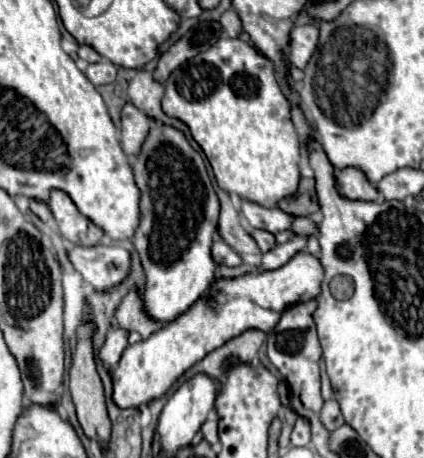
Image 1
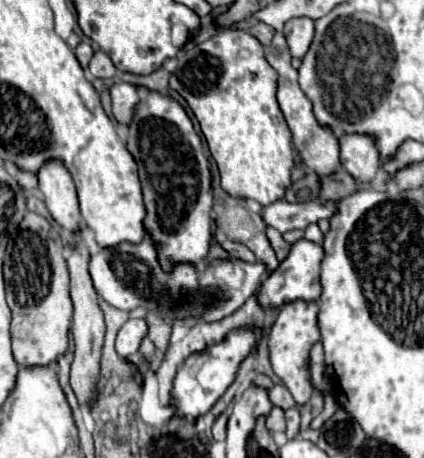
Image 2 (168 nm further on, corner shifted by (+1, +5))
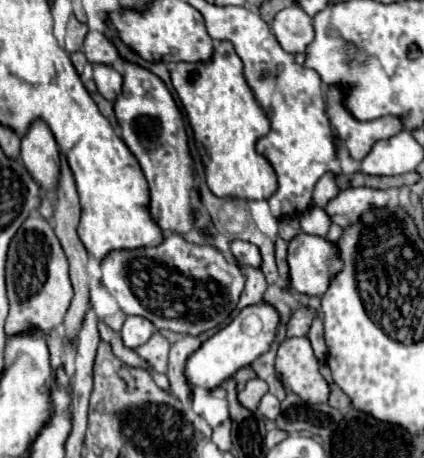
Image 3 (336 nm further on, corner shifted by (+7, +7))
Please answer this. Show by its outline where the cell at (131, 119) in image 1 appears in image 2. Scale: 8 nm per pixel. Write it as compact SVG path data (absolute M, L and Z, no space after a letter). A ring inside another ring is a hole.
M116 81L110 87L110 97L112 97L112 113L114 113L116 121L128 125L134 115L134 107L140 101L136 87L132 83Z

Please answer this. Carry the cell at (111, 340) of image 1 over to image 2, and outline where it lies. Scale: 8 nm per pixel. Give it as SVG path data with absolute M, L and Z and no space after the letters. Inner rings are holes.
M128 319L118 337L116 337L116 351L120 357L128 359L130 355L138 353L142 339L148 335L148 325L144 319Z

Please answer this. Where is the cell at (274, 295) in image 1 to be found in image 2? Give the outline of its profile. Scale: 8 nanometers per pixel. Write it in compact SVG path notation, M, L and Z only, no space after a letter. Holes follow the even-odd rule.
M300 239L292 245L288 257L280 263L280 267L268 275L258 287L258 301L264 307L280 307L290 301L318 301L322 287L320 287L320 263L322 263L324 251L318 243L312 243L308 239Z

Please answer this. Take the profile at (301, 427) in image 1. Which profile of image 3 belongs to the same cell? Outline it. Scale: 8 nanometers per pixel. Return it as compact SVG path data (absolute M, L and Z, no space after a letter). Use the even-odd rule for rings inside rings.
M266 395L264 401L262 401L262 405L260 405L260 411L262 411L262 415L266 419L274 421L278 417L278 413L280 413L280 401L274 395Z

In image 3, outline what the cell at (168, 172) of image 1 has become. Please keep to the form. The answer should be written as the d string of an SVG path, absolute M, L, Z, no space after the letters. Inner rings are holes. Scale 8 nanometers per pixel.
M124 63L124 87L114 103L122 139L138 159L150 187L150 215L162 231L186 235L194 229L190 193L194 189L194 161L188 147L184 117L168 87L150 71Z

